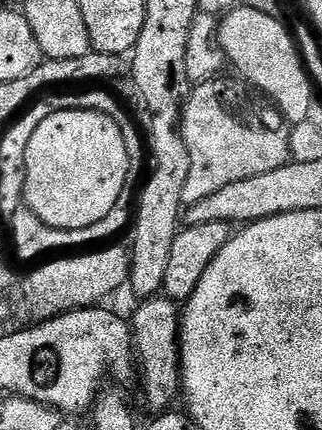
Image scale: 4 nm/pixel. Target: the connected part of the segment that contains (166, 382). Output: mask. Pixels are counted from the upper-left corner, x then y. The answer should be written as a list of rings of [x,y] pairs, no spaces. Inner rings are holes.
[[[165,295],[147,297],[132,317],[134,335],[134,352],[136,354],[137,372],[142,372],[142,393],[146,396],[146,405],[154,411],[166,411],[171,408],[170,400],[179,396],[182,384],[182,350],[180,348],[180,309],[175,302]]]

